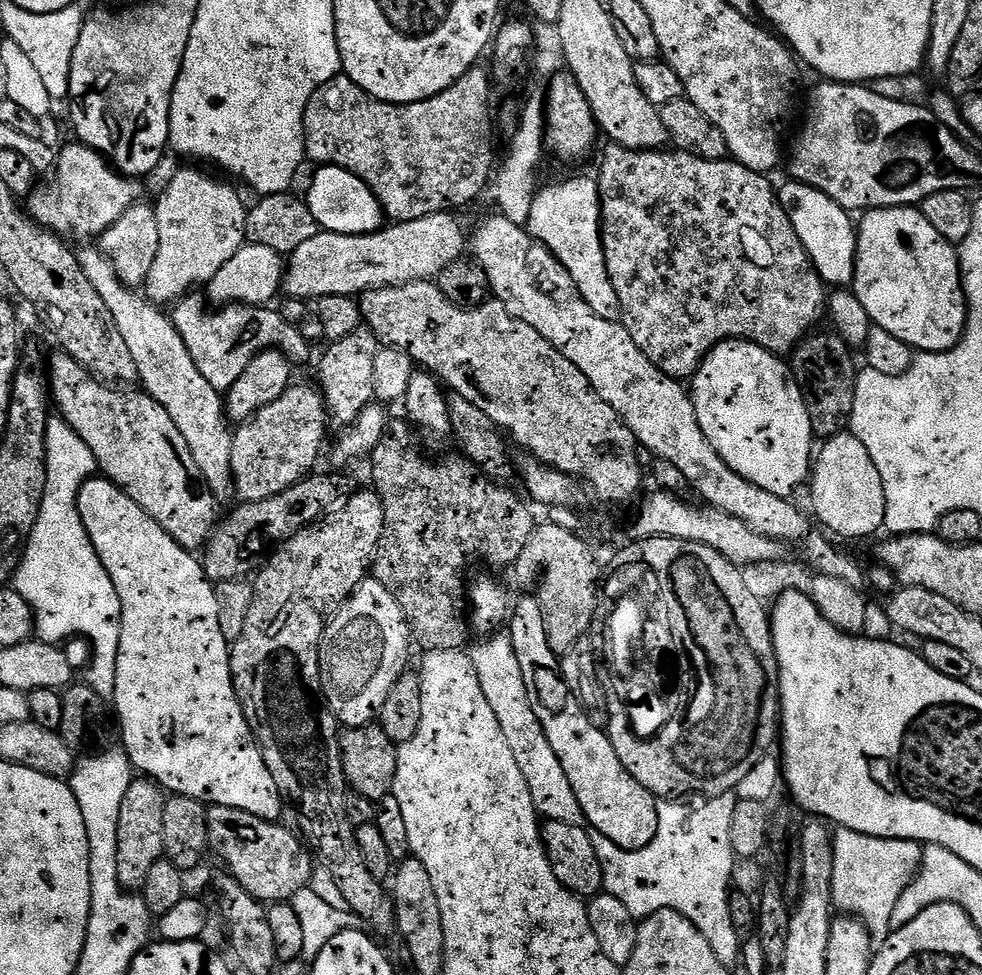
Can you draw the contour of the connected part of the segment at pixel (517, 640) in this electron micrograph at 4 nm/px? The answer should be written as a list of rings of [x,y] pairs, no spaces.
[[[528,594],[520,601],[515,601],[506,624],[506,634],[512,639],[514,654],[518,658],[518,666],[522,666],[522,682],[526,682],[526,694],[530,694],[530,706],[534,706],[534,714],[538,714],[538,722],[542,722],[542,730],[546,730],[546,742],[550,742],[550,750],[558,754],[558,762],[562,762],[562,770],[566,770],[566,778],[570,778],[570,786],[578,797],[578,806],[582,806],[582,814],[587,827],[593,833],[610,838],[614,846],[624,848],[627,852],[636,852],[654,842],[658,832],[657,797],[646,790],[622,766],[618,754],[614,754],[614,746],[610,742],[607,731],[595,728],[585,714],[584,707],[572,697],[572,691],[560,676],[560,661],[550,650],[550,641],[546,638],[546,622],[542,622],[542,610],[535,595]]]

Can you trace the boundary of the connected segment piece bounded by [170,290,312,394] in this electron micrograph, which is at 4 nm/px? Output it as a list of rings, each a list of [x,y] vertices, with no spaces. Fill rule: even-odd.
[[[193,290],[186,296],[175,301],[171,309],[172,324],[182,334],[182,342],[186,342],[186,350],[190,350],[190,358],[194,358],[194,366],[221,394],[227,393],[238,378],[242,378],[242,370],[260,352],[275,350],[283,352],[293,365],[304,364],[312,356],[312,348],[301,329],[295,324],[286,322],[279,311],[272,306],[257,306],[254,304],[226,304],[213,316],[208,316],[204,306],[206,300],[199,291]]]

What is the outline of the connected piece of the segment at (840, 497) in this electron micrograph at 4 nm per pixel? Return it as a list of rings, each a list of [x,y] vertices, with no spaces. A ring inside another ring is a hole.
[[[848,430],[825,439],[823,444],[824,449],[815,453],[810,469],[815,519],[820,519],[833,537],[841,536],[844,540],[864,540],[881,531],[886,518],[886,490],[882,490],[882,477],[878,475],[878,466],[870,462],[866,446]]]

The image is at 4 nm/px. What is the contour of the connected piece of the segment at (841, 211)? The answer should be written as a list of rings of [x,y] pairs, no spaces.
[[[789,179],[789,184],[779,185],[778,195],[782,210],[790,218],[806,254],[811,258],[816,272],[828,286],[851,285],[856,269],[856,228],[850,212],[818,188]]]

